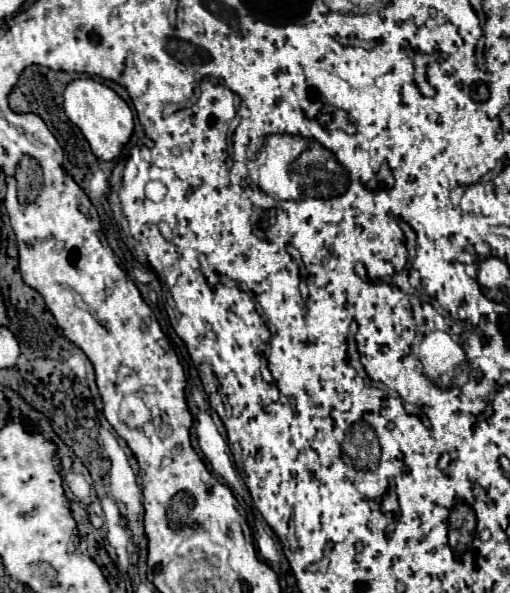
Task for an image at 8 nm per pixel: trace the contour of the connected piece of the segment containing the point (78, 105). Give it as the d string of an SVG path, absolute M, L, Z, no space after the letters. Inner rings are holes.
M90 77L68 83L68 87L64 91L64 111L66 111L68 119L80 127L82 135L90 143L92 153L100 161L112 161L114 157L118 157L118 153L128 143L132 129L134 129L134 117L132 117L130 107L126 105L126 101L122 97L118 97L104 83L90 79Z

